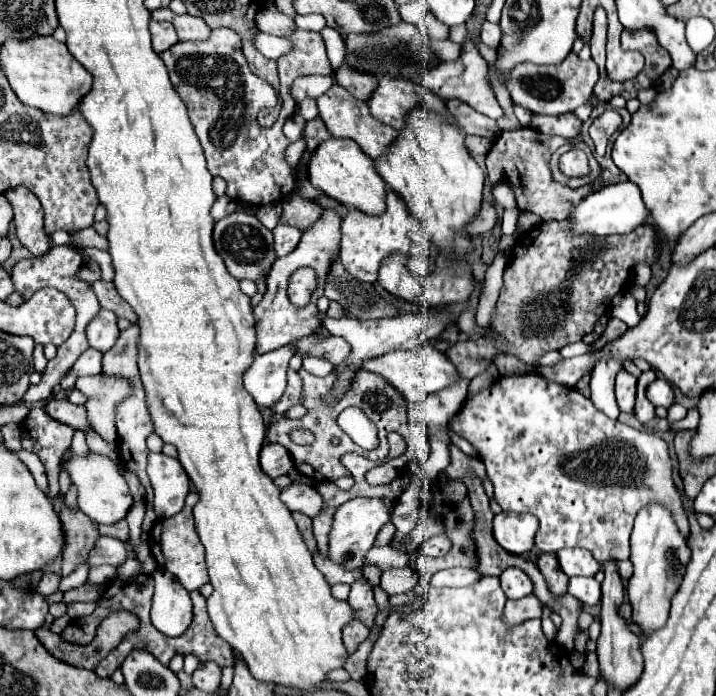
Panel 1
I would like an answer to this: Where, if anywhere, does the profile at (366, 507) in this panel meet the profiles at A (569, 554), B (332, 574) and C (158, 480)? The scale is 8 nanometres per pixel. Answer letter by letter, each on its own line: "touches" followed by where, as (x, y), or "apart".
A: apart
B: touches (341, 566)
C: apart

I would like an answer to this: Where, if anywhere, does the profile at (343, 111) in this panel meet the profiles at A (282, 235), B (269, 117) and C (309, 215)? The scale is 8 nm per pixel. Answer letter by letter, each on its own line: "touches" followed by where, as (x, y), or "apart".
A: apart
B: apart
C: apart

